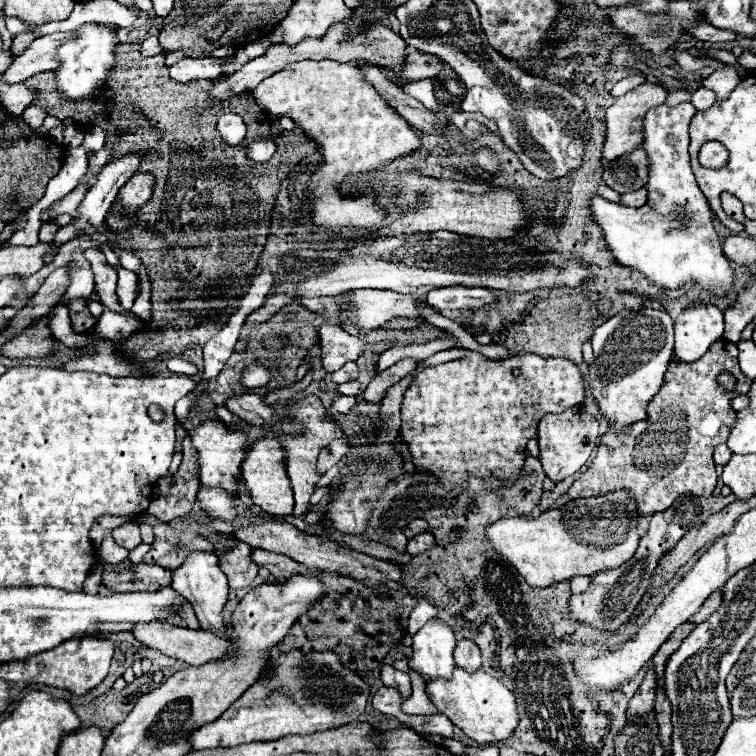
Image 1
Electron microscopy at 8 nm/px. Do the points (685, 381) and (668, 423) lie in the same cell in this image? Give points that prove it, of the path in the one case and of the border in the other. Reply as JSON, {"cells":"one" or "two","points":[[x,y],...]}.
{"cells":"one","points":[[684,400]]}

